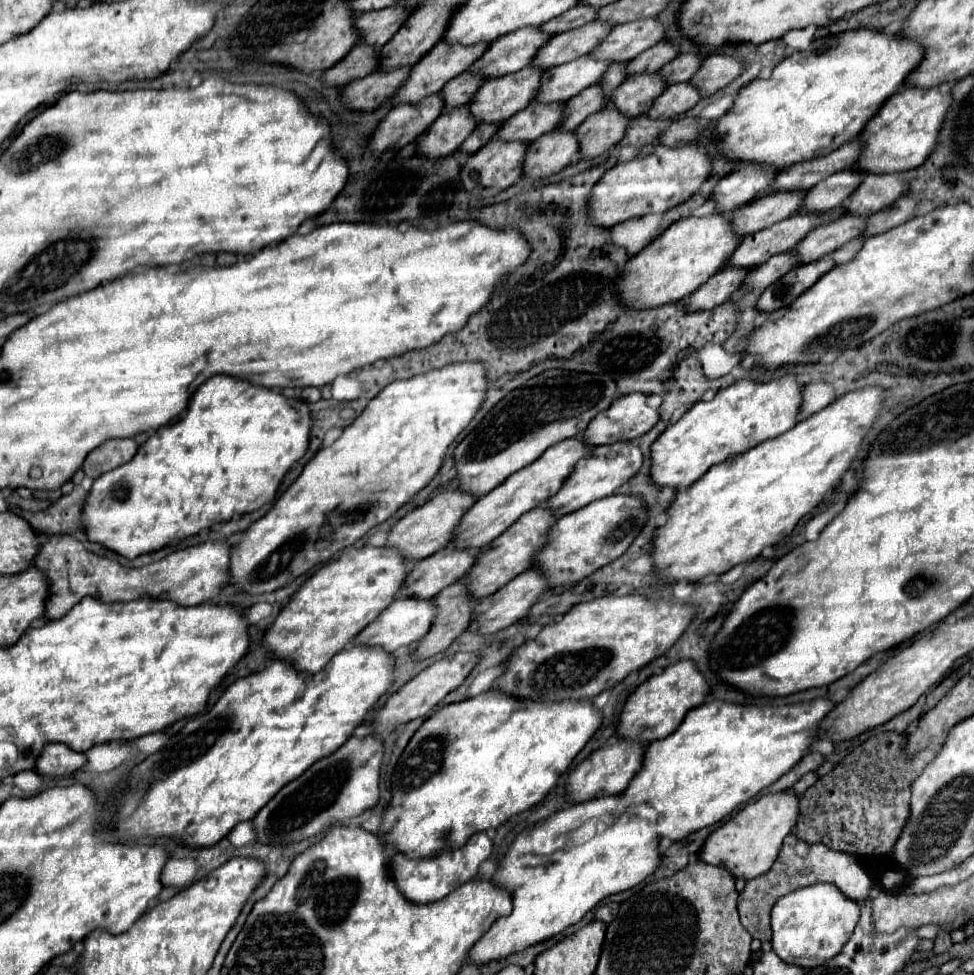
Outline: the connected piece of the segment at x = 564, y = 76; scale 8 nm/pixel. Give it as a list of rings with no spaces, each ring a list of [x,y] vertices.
[[[591,54],[561,66],[553,66],[549,68],[549,74],[545,74],[545,82],[541,82],[541,94],[537,94],[537,100],[565,102],[579,94],[583,88],[597,84],[609,66],[609,60],[597,60]]]

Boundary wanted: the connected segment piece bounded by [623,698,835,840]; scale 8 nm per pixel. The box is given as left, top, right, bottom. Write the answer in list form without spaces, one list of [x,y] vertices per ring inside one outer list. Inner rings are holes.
[[[815,698],[807,706],[805,704],[741,706],[725,700],[703,702],[703,706],[693,708],[685,716],[685,722],[673,734],[649,744],[649,750],[645,750],[645,766],[641,774],[633,778],[633,784],[629,784],[623,794],[629,800],[661,802],[663,808],[661,836],[669,840],[681,840],[695,830],[701,830],[727,818],[735,808],[747,804],[763,788],[769,788],[783,774],[793,770],[793,766],[799,764],[801,758],[805,756],[805,750],[809,748],[811,740],[823,734],[823,728],[819,728],[821,720],[825,720],[833,708],[835,702],[829,698]]]

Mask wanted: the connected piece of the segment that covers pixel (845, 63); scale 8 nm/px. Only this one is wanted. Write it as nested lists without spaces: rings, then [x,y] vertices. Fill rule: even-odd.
[[[875,28],[847,30],[835,36],[817,38],[803,52],[793,52],[773,68],[771,78],[757,78],[749,86],[741,88],[733,108],[715,122],[717,134],[723,138],[721,148],[727,158],[773,162],[773,166],[785,166],[827,154],[837,146],[851,142],[867,126],[867,122],[881,110],[907,80],[907,76],[925,58],[925,48],[903,34],[887,34]]]

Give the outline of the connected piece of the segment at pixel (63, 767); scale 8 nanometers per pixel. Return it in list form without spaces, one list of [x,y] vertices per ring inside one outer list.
[[[49,742],[43,746],[43,752],[37,758],[35,770],[43,776],[59,778],[79,770],[85,764],[85,754],[75,752],[61,742]]]

